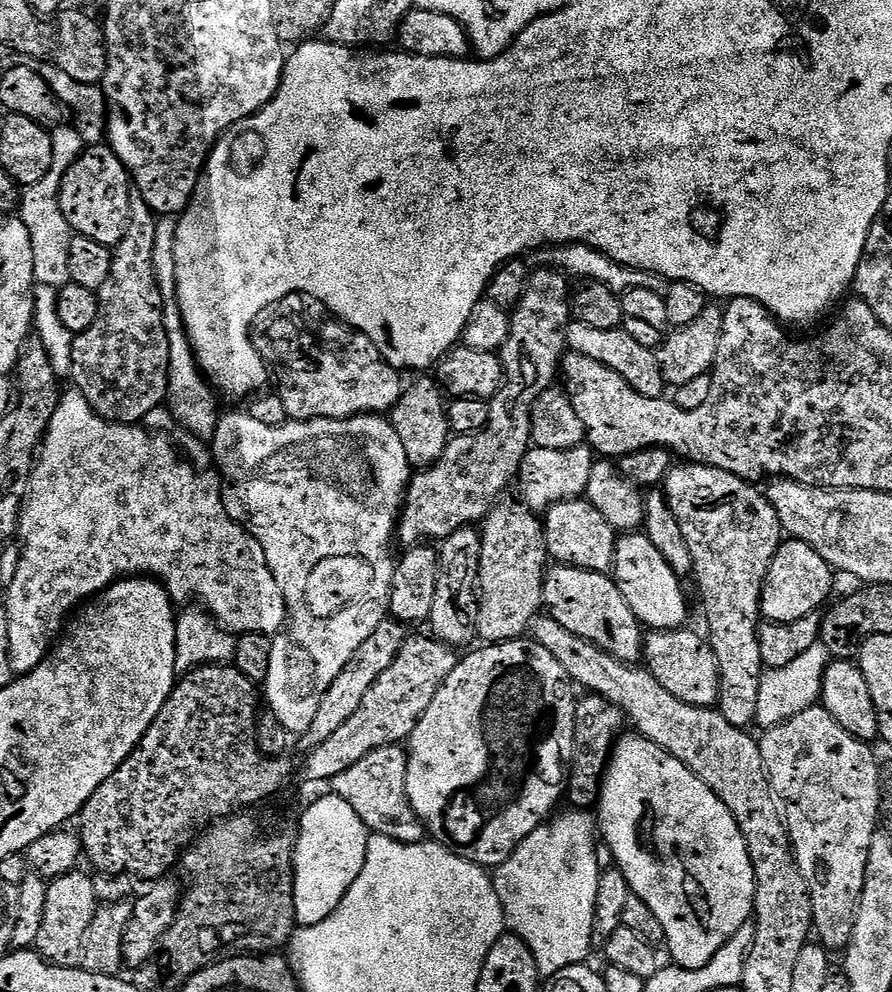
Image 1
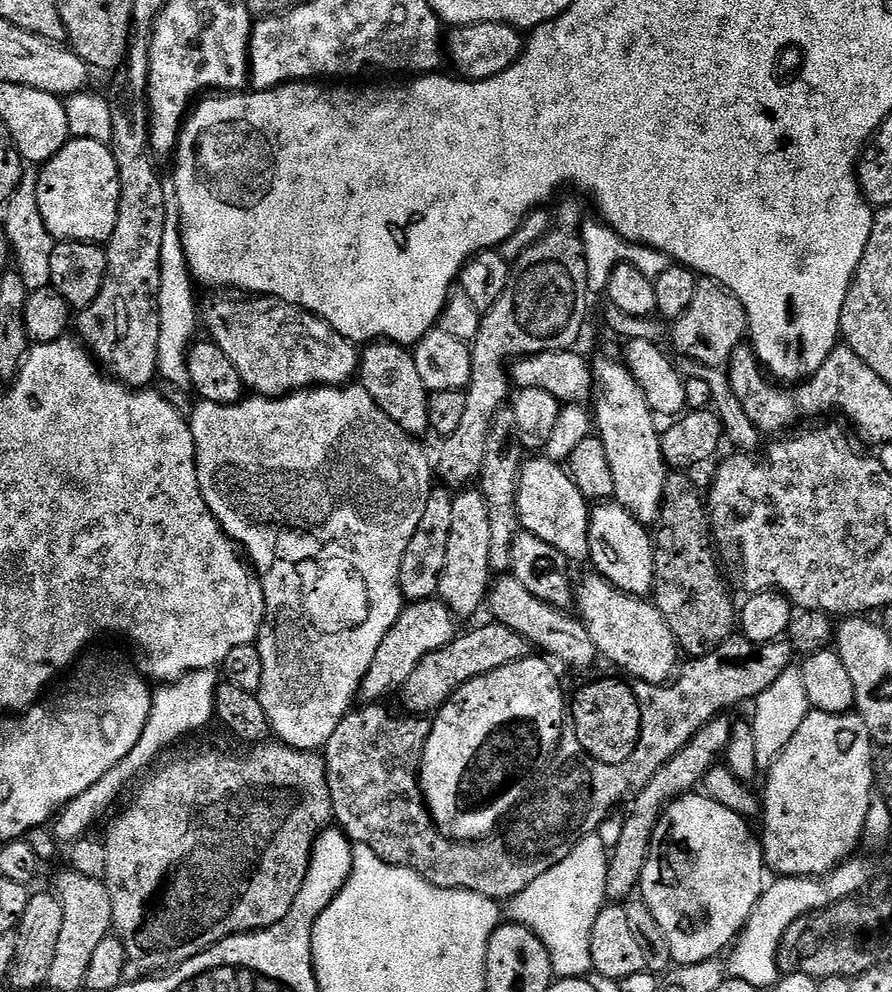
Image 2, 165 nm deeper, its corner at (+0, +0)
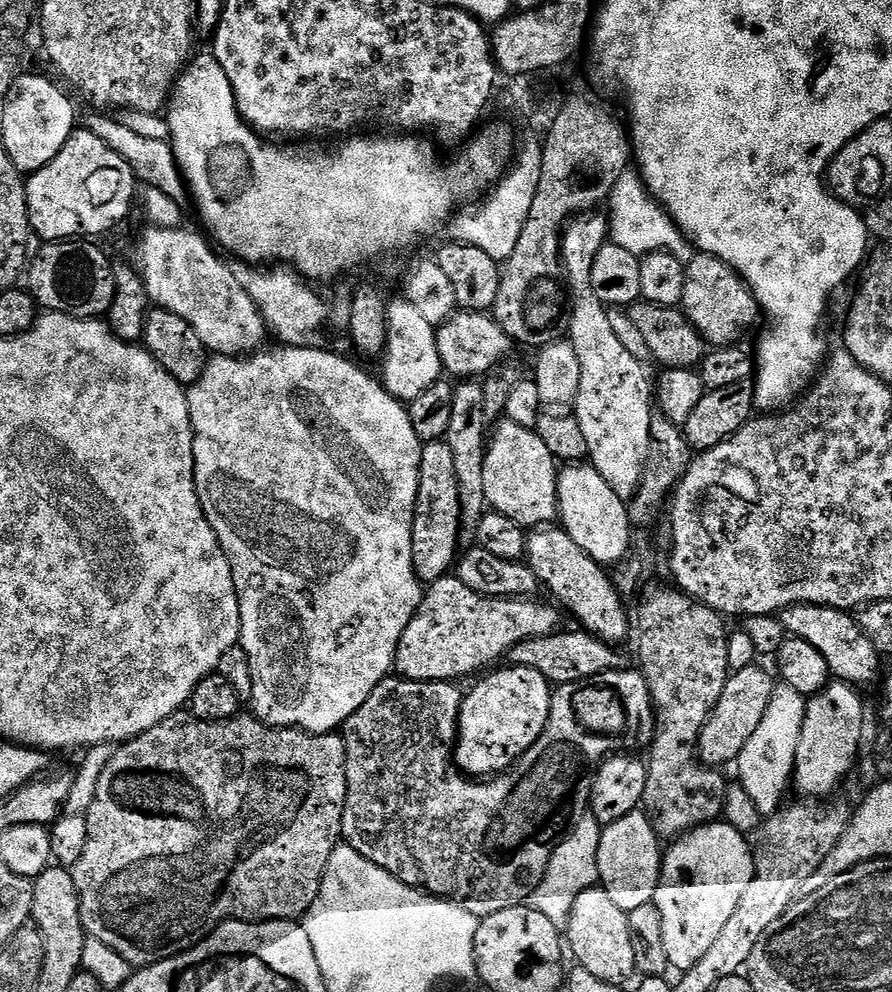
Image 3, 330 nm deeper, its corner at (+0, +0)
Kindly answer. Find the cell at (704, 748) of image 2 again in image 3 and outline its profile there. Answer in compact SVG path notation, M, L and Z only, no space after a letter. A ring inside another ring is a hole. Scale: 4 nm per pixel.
M759 663L746 666L746 670L738 670L729 675L726 686L722 690L722 698L718 698L718 706L714 706L712 716L700 735L698 751L701 760L709 766L731 765L742 754L742 746L750 742L754 730L762 722L766 714L766 706L770 706L770 698L774 698L777 677L760 668Z

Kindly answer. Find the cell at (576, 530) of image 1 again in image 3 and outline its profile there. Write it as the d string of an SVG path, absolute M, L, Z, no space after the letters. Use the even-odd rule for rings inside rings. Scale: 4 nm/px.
M507 418L501 419L496 427L491 429L486 462L482 466L487 507L510 518L525 530L551 525L560 514L560 477L556 457L550 454L546 442L542 442L542 438L533 429L523 428Z

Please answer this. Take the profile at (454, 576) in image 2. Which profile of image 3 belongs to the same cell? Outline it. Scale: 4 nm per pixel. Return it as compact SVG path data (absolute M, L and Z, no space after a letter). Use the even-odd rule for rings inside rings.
M460 382L455 385L455 389L450 430L446 437L446 443L454 454L454 472L458 474L460 527L465 533L474 534L482 522L488 503L486 481L482 478L482 466L486 462L486 450L488 449L486 433L489 431L490 422L485 415L483 383Z

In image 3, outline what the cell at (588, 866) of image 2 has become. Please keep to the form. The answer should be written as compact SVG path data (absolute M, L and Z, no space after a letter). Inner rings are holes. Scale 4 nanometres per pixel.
M589 814L583 816L574 826L574 830L554 850L550 858L550 866L542 878L542 882L534 890L530 901L530 907L538 910L538 914L550 918L558 926L567 925L570 912L574 910L574 902L578 899L578 894L582 890L597 887L599 881L598 872L598 844L601 831L600 824Z

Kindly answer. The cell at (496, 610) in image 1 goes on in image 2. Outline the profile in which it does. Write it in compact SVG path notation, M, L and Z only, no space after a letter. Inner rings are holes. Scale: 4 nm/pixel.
M503 408L494 418L492 433L488 435L488 449L484 465L478 477L479 491L486 498L490 510L490 562L497 573L504 574L512 566L512 543L522 531L520 515L516 509L516 495L520 485L520 470L526 459L526 451L516 435L515 414L513 409Z

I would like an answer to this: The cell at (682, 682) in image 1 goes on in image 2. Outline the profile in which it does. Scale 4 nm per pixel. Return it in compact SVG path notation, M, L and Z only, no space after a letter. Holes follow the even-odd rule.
M599 574L584 576L574 588L574 602L580 606L579 619L594 638L596 651L629 677L645 680L647 684L667 684L677 675L676 663L682 657L680 643L674 638L666 618L651 599L630 596L618 590Z

